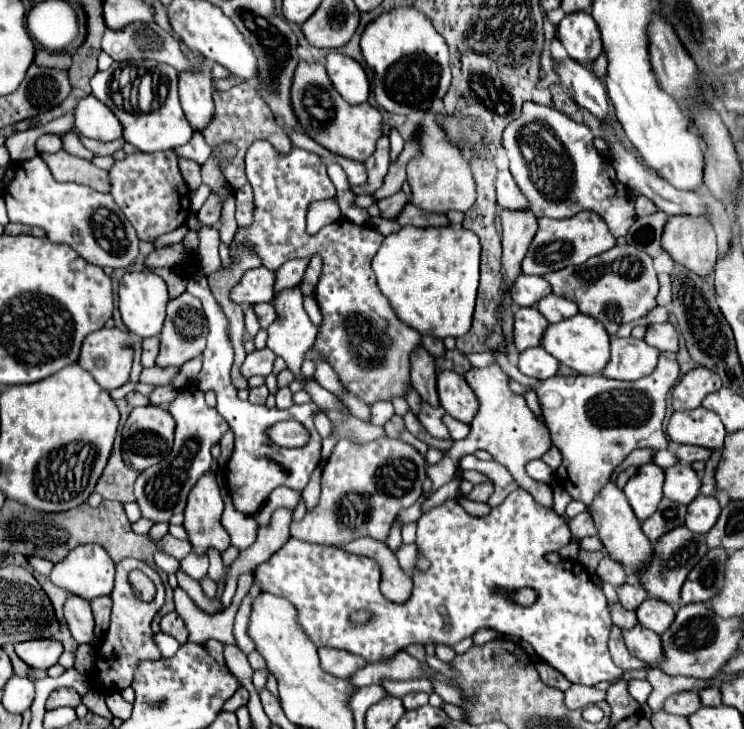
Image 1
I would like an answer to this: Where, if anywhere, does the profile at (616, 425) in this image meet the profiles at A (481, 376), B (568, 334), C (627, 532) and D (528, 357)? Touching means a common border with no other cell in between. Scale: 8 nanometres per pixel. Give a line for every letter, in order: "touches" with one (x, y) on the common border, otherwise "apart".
A: touches (548, 432)
B: touches (589, 375)
C: touches (597, 492)
D: touches (548, 378)

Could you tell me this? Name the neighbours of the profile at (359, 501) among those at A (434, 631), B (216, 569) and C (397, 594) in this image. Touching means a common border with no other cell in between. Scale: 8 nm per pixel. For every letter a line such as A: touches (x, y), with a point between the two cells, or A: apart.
A: touches (315, 542)
B: apart
C: touches (362, 537)

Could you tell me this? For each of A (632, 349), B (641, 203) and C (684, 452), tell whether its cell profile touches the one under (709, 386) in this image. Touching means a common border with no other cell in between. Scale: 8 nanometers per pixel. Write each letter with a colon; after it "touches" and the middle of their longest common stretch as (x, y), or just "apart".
A: apart
B: apart
C: apart

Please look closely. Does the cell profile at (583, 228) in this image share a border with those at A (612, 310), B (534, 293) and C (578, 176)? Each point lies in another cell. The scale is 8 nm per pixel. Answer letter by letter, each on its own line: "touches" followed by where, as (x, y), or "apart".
A: touches (580, 264)
B: touches (532, 274)
C: touches (579, 212)

